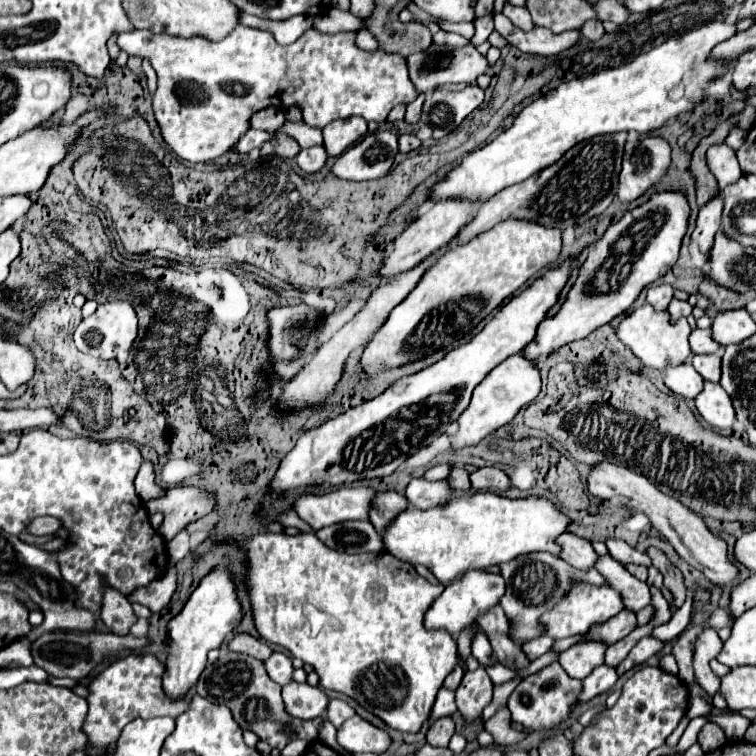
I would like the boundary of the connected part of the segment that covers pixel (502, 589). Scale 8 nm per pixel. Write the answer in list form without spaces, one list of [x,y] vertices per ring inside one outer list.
[[[470,570],[470,574],[464,574],[460,580],[454,580],[446,586],[446,590],[434,600],[434,604],[428,608],[424,616],[424,626],[428,630],[446,630],[452,636],[458,636],[466,628],[476,624],[476,618],[486,614],[490,608],[500,604],[502,594],[506,594],[506,582],[500,574],[490,574],[482,570]]]

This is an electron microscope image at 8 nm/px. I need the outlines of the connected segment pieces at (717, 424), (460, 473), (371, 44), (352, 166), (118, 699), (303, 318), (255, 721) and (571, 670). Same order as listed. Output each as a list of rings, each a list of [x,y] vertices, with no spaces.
[[[706,382],[702,394],[696,396],[696,410],[712,428],[730,428],[736,422],[734,406],[720,384]]]
[[[454,466],[448,480],[450,480],[452,488],[456,488],[456,490],[470,490],[472,488],[470,486],[470,472],[466,468],[462,468],[462,466]]]
[[[365,29],[358,32],[355,42],[359,48],[367,51],[374,51],[378,48],[378,41],[370,32]]]
[[[376,130],[340,154],[332,172],[344,180],[382,178],[392,168],[396,154],[398,136],[390,130]]]
[[[132,654],[132,656],[120,658],[114,664],[110,664],[104,672],[100,672],[88,684],[90,696],[86,700],[90,708],[88,708],[86,722],[82,726],[82,730],[88,734],[88,744],[110,746],[112,742],[118,740],[122,728],[136,716],[176,718],[178,714],[182,714],[190,706],[192,698],[196,696],[196,688],[190,688],[188,694],[184,694],[182,698],[170,698],[162,690],[162,674],[164,674],[164,664],[152,654]]]
[[[294,304],[294,306],[278,306],[268,310],[268,350],[270,350],[270,366],[274,374],[282,380],[292,380],[298,376],[302,366],[306,366],[308,358],[318,352],[318,336],[324,332],[326,314],[316,312],[308,304]]]
[[[224,652],[214,664],[208,664],[198,680],[198,694],[208,698],[210,702],[224,704],[232,710],[236,722],[244,730],[252,730],[260,736],[260,740],[268,742],[272,748],[282,750],[290,740],[306,740],[314,742],[318,738],[320,726],[326,722],[324,716],[318,716],[316,720],[302,720],[302,718],[290,718],[286,714],[286,708],[282,706],[282,686],[278,686],[268,674],[262,660],[252,658],[248,654],[238,652]]]
[[[592,640],[592,642],[578,642],[570,646],[566,652],[560,654],[558,662],[562,668],[572,676],[572,678],[586,678],[590,670],[596,666],[604,664],[604,654],[606,654],[608,644]]]

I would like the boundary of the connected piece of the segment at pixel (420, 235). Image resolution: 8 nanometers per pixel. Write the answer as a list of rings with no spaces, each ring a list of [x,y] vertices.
[[[440,200],[430,206],[420,218],[416,218],[396,240],[392,252],[386,252],[380,266],[378,266],[378,276],[382,278],[392,278],[400,272],[406,272],[414,266],[418,266],[426,256],[430,256],[434,250],[442,250],[456,234],[458,230],[470,220],[470,216],[476,212],[478,204],[470,202],[456,202],[456,200]]]

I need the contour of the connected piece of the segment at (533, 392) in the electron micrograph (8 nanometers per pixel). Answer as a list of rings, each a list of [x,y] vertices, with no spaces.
[[[514,354],[514,356],[506,358],[500,366],[496,366],[482,380],[482,384],[474,390],[468,408],[456,420],[458,422],[458,430],[456,430],[456,434],[450,434],[452,448],[454,450],[462,450],[466,446],[476,446],[486,436],[494,434],[500,426],[508,424],[518,414],[518,410],[524,404],[532,402],[538,394],[540,394],[540,374],[538,374],[538,368],[532,362],[528,362],[522,354]]]

